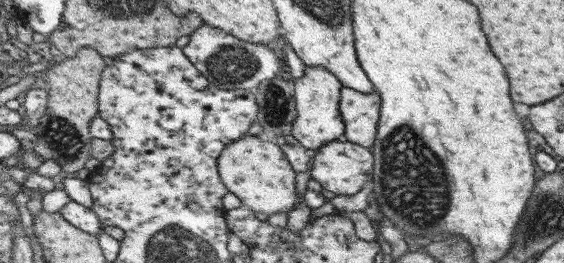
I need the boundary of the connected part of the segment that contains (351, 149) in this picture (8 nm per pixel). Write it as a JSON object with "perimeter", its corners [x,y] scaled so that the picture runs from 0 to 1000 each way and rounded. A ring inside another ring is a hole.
{"perimeter":[[[603,529],[589,536],[560,578],[553,612],[553,673],[569,692],[583,741],[635,741],[656,688],[665,684],[667,589],[654,559]]]}

